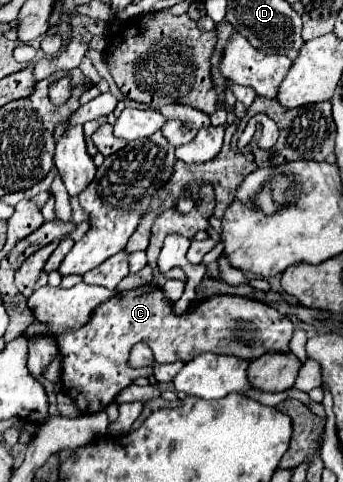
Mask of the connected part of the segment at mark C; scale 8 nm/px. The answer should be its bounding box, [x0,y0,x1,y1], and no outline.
[55,284,293,414]

